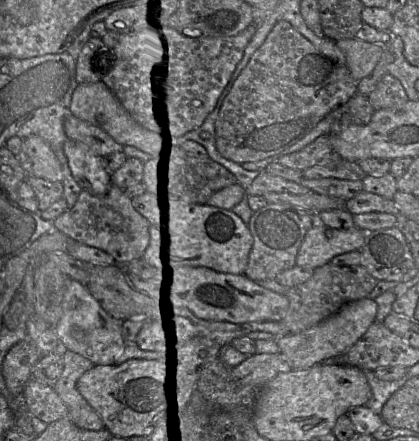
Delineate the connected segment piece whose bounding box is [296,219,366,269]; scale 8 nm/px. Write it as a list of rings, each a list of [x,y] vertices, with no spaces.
[[[315,219],[315,224],[307,231],[296,256],[296,265],[303,268],[316,269],[331,262],[337,255],[360,251],[366,239],[366,231],[357,227],[339,230],[327,227]]]

